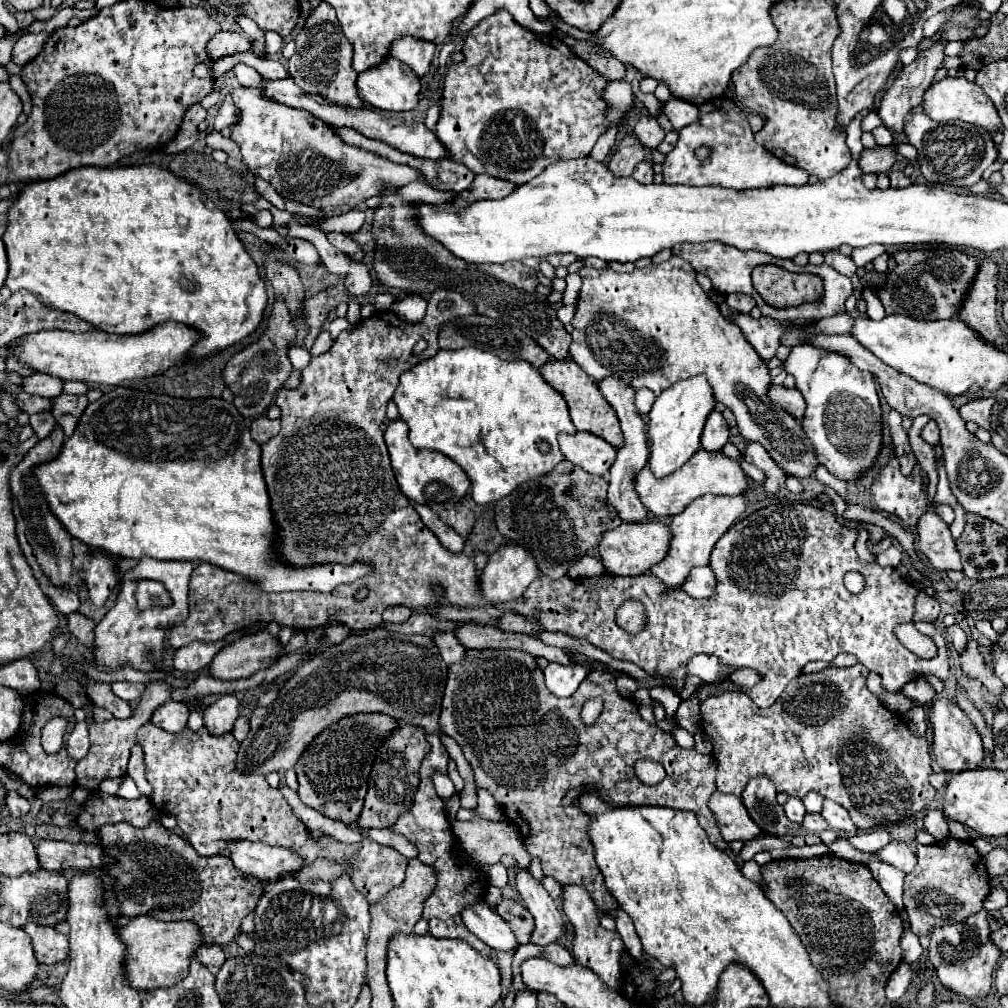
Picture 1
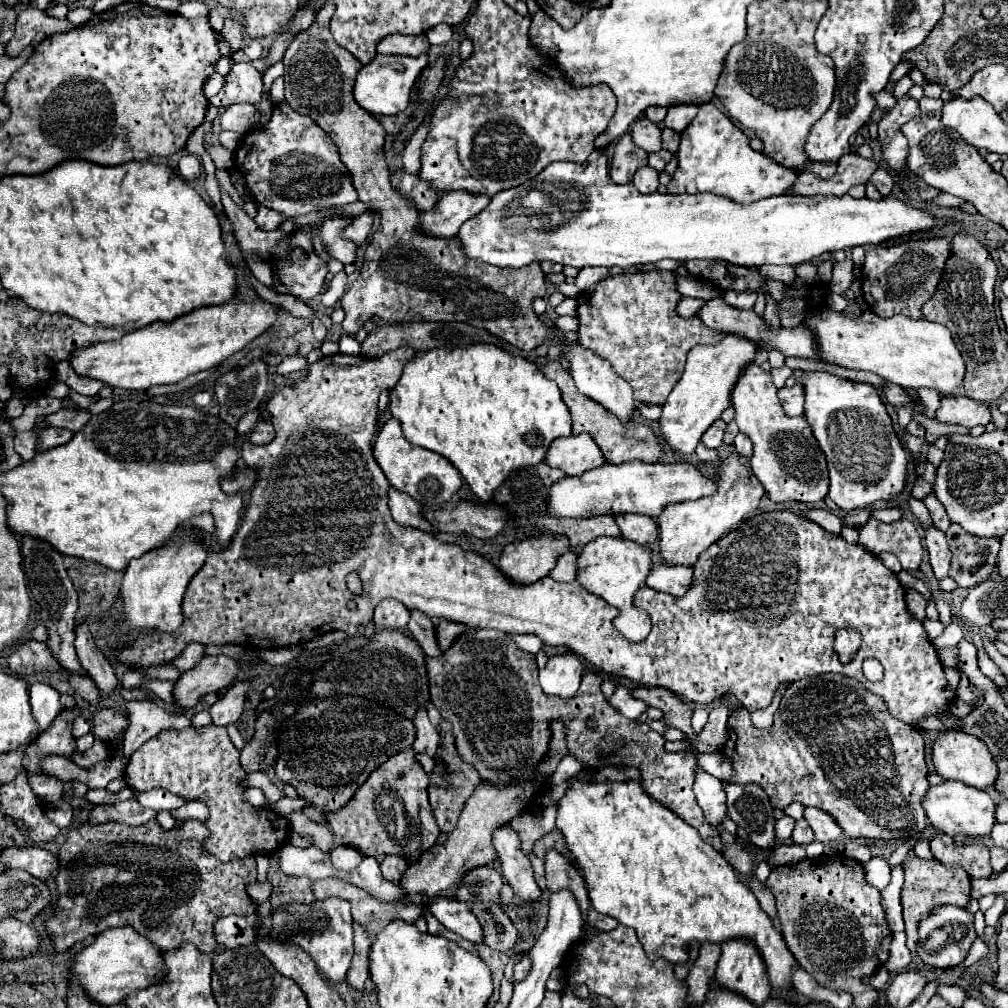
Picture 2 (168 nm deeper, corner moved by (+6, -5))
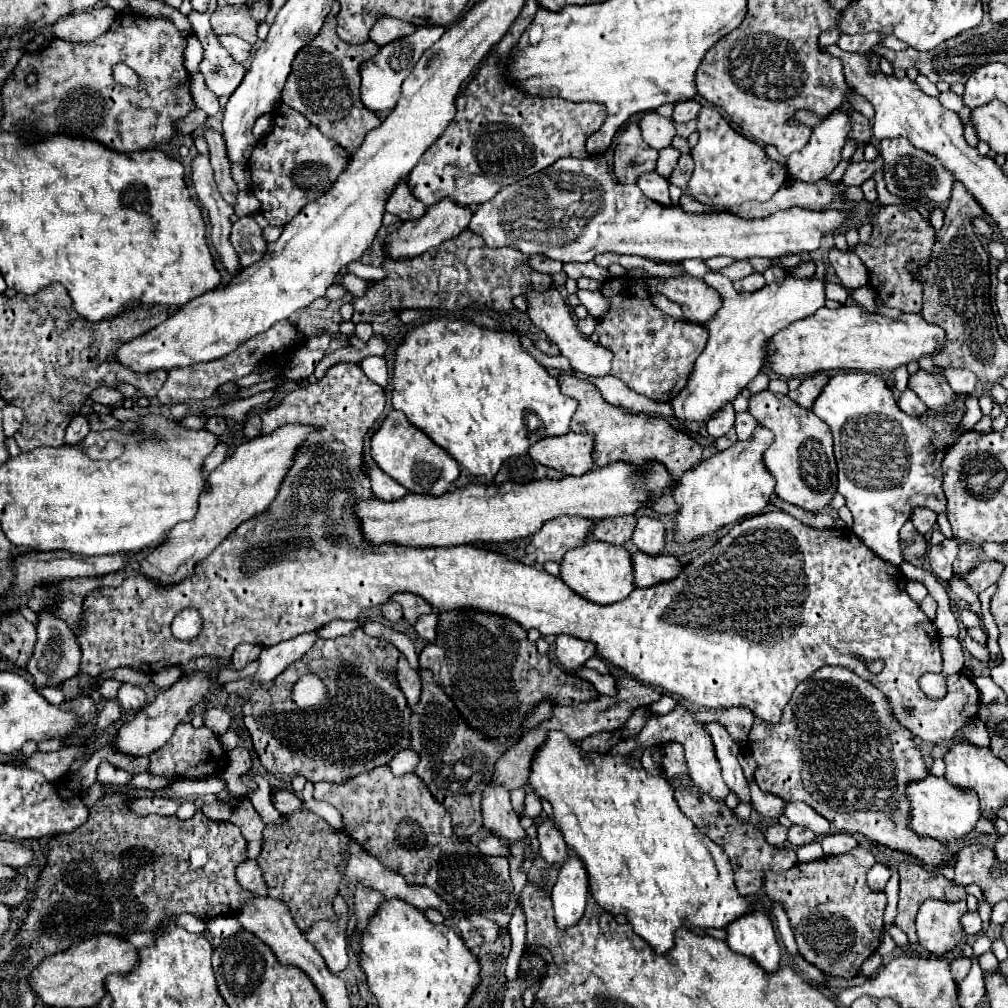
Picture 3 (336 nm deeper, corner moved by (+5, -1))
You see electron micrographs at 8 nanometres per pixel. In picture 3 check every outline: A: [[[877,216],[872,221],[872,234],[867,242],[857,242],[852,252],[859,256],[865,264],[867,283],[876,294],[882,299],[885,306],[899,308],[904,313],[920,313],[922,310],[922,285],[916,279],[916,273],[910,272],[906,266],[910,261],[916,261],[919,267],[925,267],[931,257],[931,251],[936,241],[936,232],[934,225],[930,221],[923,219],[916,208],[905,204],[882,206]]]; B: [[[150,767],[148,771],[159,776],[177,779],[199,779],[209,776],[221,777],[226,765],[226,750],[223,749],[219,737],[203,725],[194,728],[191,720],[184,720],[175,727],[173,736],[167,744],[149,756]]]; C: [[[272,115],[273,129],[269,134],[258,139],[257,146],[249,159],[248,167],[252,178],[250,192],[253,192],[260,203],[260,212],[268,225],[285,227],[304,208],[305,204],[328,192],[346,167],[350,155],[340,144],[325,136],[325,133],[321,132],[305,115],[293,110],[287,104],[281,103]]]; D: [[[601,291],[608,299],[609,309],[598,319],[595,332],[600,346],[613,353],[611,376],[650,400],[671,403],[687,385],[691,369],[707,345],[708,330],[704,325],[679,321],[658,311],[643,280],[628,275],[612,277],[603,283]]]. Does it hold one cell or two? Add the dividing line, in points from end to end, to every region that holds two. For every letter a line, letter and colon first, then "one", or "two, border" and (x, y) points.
A: one
B: one
C: one
D: one

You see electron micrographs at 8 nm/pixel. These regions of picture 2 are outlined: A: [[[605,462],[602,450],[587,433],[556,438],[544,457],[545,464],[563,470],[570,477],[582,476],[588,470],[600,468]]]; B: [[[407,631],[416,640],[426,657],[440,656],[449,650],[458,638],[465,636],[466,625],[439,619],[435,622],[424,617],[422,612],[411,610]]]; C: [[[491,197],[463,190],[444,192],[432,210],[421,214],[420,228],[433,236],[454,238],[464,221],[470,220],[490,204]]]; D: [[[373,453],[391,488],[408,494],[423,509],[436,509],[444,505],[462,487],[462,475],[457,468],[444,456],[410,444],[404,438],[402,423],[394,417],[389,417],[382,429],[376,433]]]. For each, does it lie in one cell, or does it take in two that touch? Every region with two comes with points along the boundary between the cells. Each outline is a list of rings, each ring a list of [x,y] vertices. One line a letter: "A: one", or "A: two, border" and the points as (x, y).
A: one
B: two, border (434, 622), (435, 638), (442, 651)
C: one
D: one

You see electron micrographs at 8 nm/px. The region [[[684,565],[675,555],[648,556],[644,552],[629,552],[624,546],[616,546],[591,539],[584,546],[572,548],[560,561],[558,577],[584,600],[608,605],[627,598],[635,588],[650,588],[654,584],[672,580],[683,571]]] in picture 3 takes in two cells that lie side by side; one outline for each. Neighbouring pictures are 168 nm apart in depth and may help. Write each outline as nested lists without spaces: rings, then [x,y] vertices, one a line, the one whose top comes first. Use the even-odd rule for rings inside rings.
[[[591,539],[584,546],[572,548],[565,553],[560,561],[560,573],[557,575],[584,600],[590,600],[599,605],[616,603],[627,598],[636,588],[633,582],[634,572],[630,554],[632,553],[624,546]]]
[[[635,551],[630,554],[634,572],[634,584],[637,588],[650,588],[654,584],[672,580],[683,571],[684,565],[675,555],[648,556]]]

